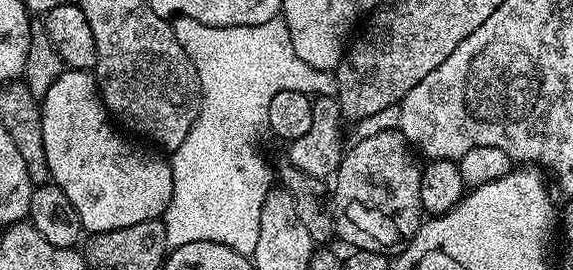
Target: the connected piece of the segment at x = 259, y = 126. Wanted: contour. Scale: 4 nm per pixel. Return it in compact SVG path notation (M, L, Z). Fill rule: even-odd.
M176 16L171 21L171 30L173 35L177 35L177 43L185 47L185 55L189 55L193 67L197 67L203 96L199 114L189 135L185 137L185 143L174 149L169 157L173 171L173 199L161 218L165 239L171 249L185 243L208 241L225 243L225 247L233 247L233 251L254 254L257 235L261 235L261 207L268 190L273 187L273 169L259 154L259 136L267 129L269 102L273 100L273 95L277 95L277 91L286 89L296 89L308 95L334 94L334 76L297 59L287 25L281 19L245 27L213 27L197 23L197 19Z

